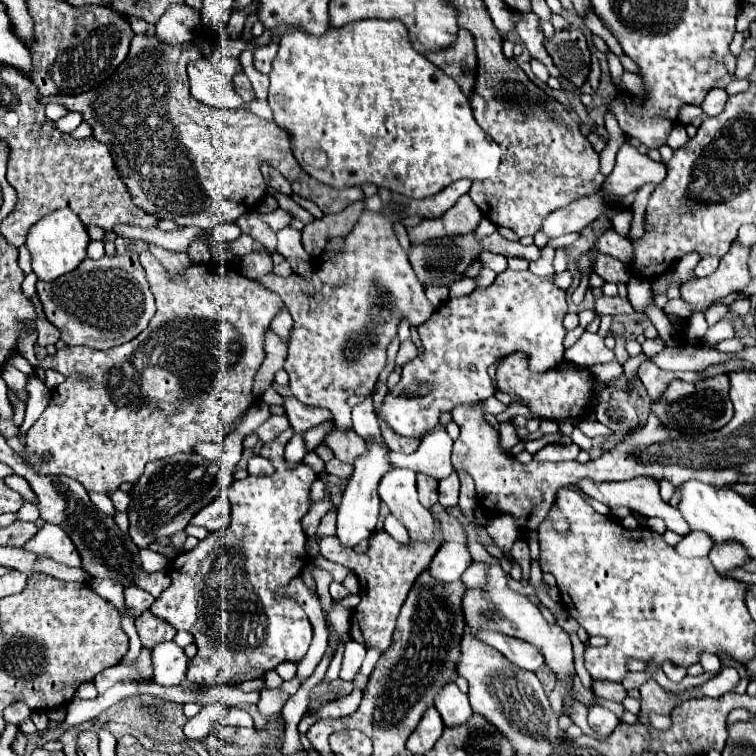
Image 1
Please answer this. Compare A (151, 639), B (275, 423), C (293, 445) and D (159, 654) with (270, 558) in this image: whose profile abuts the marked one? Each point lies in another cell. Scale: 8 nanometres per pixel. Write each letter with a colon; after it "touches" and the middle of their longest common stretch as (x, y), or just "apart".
A: touches (163, 619)
B: touches (276, 436)
C: touches (285, 459)
D: touches (186, 671)

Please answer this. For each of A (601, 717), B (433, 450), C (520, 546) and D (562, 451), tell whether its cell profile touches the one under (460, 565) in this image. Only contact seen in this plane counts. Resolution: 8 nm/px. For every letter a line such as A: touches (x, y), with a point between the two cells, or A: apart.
A: apart
B: apart
C: apart
D: apart

